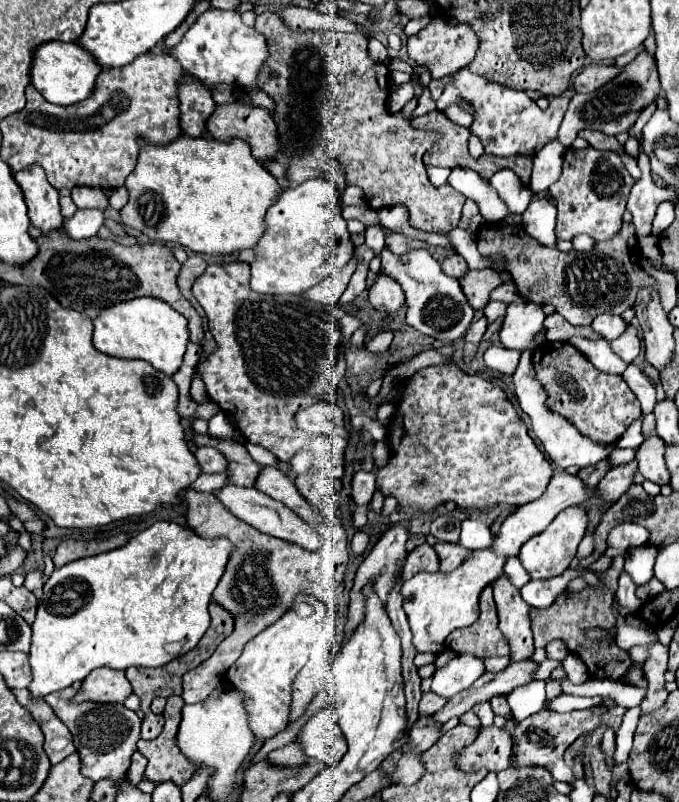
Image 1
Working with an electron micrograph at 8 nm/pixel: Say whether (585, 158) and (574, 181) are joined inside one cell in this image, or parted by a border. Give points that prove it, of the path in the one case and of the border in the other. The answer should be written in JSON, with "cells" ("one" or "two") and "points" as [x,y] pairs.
{"cells":"one","points":[[585,172]]}

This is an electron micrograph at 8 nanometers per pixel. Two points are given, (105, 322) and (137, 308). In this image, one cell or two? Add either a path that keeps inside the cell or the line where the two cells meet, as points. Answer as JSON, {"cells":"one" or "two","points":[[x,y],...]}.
{"cells":"one","points":[[125,324]]}

